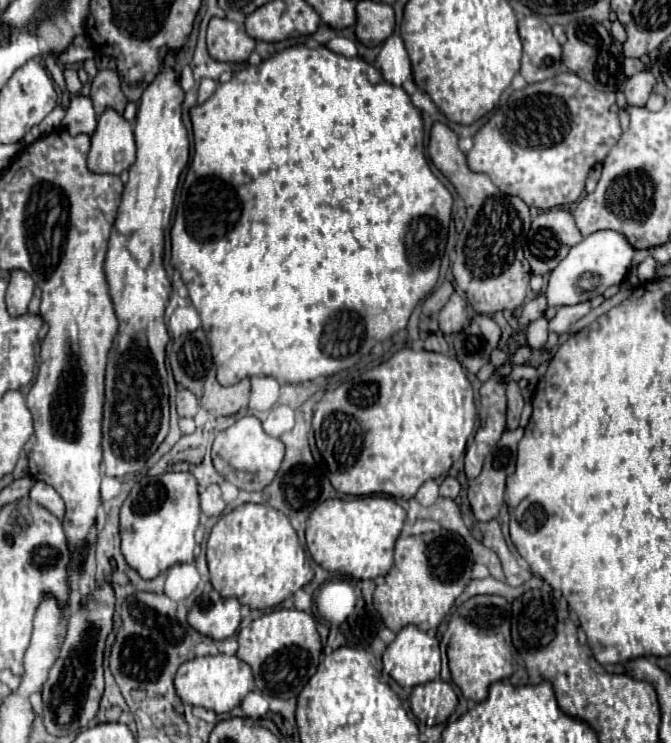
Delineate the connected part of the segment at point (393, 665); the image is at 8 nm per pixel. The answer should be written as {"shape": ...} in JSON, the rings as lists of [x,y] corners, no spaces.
{"shape":[[[413,625],[403,627],[395,641],[387,645],[387,651],[383,653],[383,669],[389,673],[401,687],[417,687],[421,683],[429,683],[433,679],[439,679],[441,670],[441,653],[436,630],[427,632],[419,631]]]}

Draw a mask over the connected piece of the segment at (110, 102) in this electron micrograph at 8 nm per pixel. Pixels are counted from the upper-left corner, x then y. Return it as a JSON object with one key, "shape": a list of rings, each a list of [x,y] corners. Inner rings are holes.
{"shape":[[[99,71],[91,83],[91,101],[95,105],[95,111],[97,115],[103,113],[103,109],[107,107],[113,107],[115,111],[123,113],[125,109],[125,103],[127,103],[127,97],[123,95],[121,91],[121,79],[115,71]]]}

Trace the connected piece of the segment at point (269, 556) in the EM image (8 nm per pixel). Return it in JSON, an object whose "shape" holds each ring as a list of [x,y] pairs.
{"shape":[[[245,503],[219,517],[207,541],[207,565],[213,589],[223,597],[235,597],[241,605],[247,605],[251,609],[269,609],[281,605],[287,597],[291,597],[313,579],[313,569],[307,563],[305,549],[301,547],[289,519],[265,503]]]}

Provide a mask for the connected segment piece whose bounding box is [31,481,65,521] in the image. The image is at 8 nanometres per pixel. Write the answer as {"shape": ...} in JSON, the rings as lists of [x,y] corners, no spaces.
{"shape":[[[37,481],[35,487],[31,489],[31,499],[37,501],[39,505],[43,505],[45,509],[49,509],[59,521],[63,519],[63,515],[65,515],[65,503],[63,503],[61,495],[51,485],[47,485],[43,481]]]}

